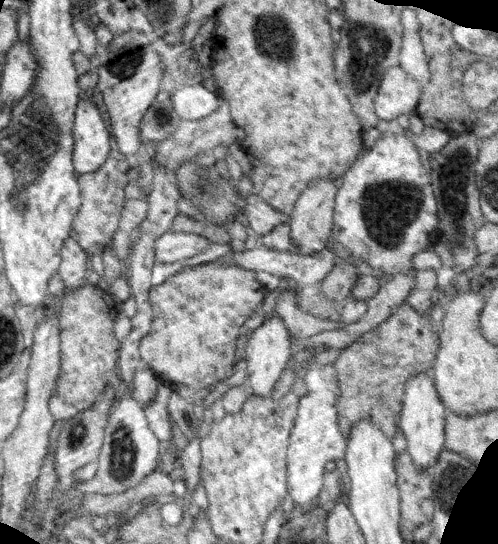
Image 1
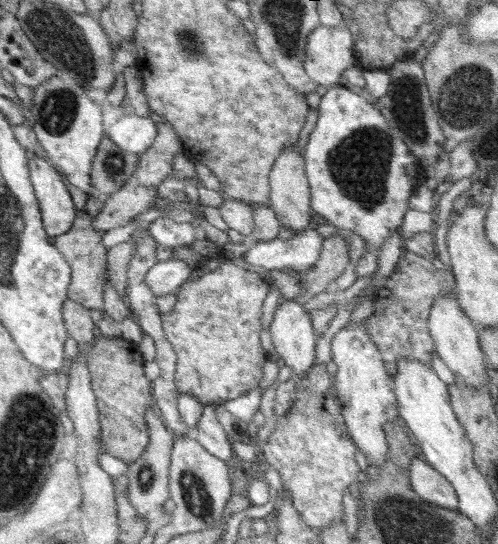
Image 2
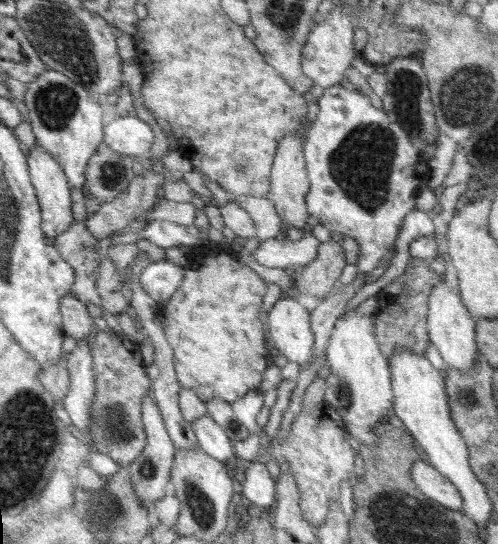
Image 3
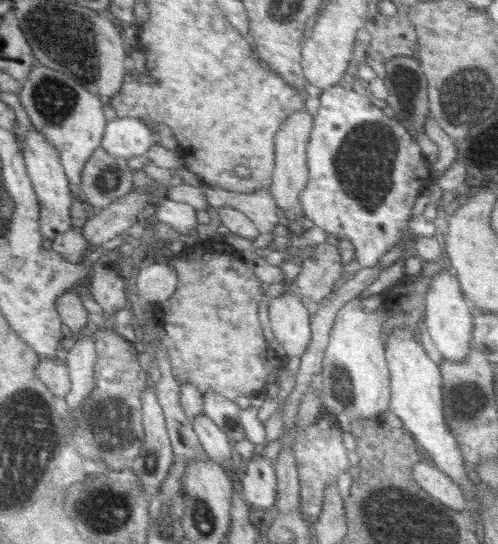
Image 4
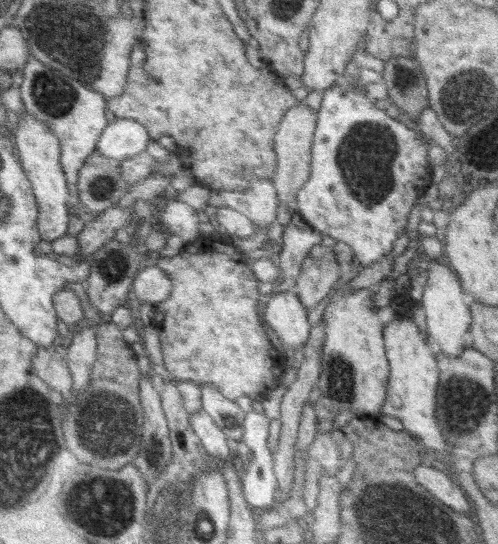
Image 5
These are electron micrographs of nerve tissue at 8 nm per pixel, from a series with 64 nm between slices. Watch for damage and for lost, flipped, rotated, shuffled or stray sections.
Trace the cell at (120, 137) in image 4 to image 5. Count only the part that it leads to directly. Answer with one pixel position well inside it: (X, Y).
(124, 139)

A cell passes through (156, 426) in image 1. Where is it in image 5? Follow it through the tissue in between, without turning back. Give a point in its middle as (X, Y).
(214, 441)

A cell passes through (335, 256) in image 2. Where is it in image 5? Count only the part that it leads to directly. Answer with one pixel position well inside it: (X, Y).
(320, 274)

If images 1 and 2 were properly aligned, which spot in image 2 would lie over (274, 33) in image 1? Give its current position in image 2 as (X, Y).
(190, 39)

